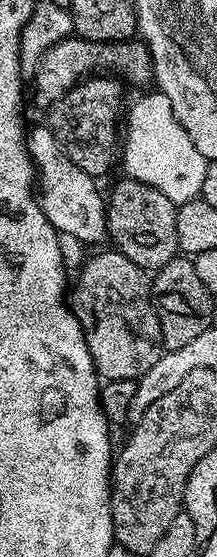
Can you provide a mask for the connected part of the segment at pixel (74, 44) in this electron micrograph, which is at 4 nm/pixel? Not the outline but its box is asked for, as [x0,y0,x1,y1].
[33,38,153,106]

